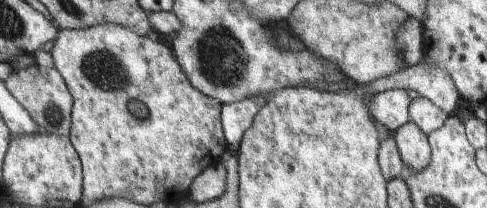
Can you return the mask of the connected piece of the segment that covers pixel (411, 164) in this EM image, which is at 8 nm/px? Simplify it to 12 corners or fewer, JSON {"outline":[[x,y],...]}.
{"outline":[[408,121],[392,132],[407,172],[422,170],[431,142]]}

